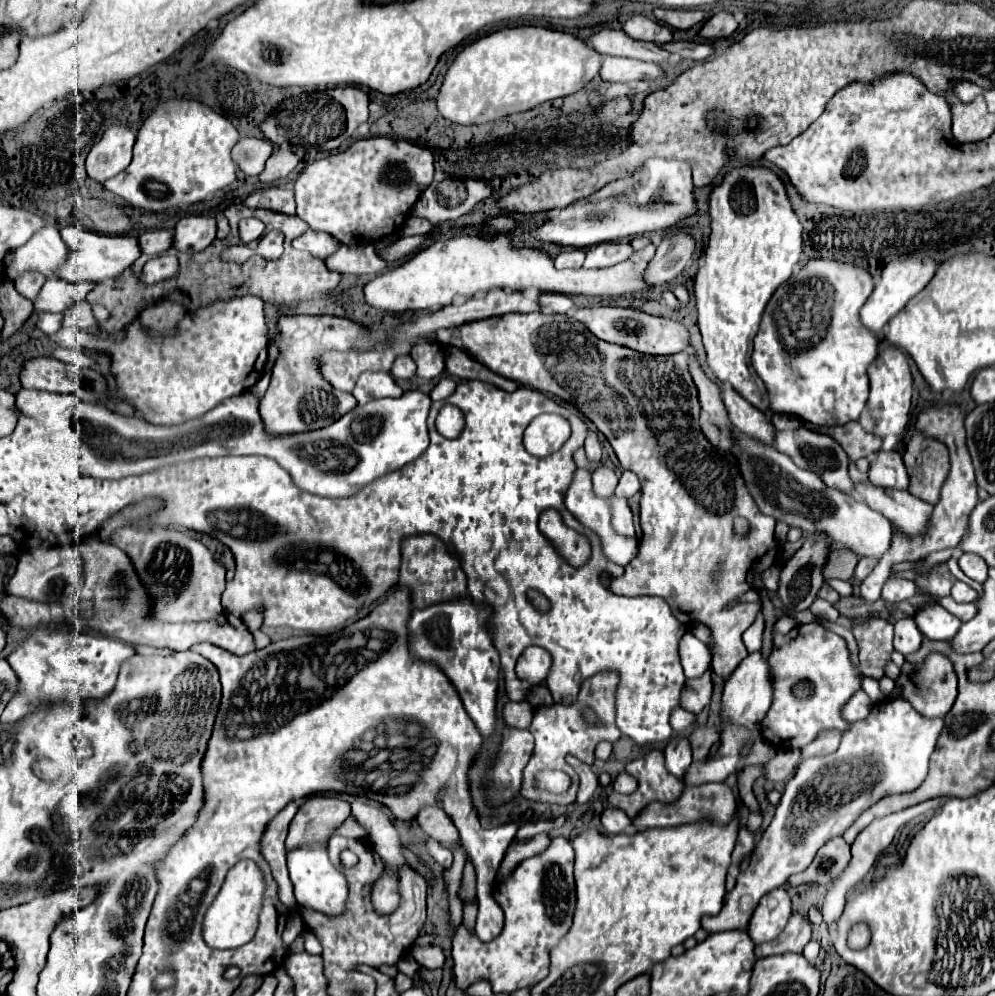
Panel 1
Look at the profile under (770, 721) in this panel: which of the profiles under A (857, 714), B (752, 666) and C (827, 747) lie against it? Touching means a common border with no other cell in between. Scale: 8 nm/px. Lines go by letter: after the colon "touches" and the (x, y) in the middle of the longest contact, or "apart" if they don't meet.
A: touches (846, 704)
B: touches (773, 693)
C: touches (820, 735)

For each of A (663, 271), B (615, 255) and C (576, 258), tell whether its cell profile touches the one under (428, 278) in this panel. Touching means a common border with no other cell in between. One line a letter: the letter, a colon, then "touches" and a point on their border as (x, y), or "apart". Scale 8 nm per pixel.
A: touches (647, 265)
B: touches (609, 265)
C: touches (564, 269)

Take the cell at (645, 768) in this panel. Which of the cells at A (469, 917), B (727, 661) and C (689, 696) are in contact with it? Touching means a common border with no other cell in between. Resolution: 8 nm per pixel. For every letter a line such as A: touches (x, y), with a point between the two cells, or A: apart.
A: apart
B: apart
C: apart

